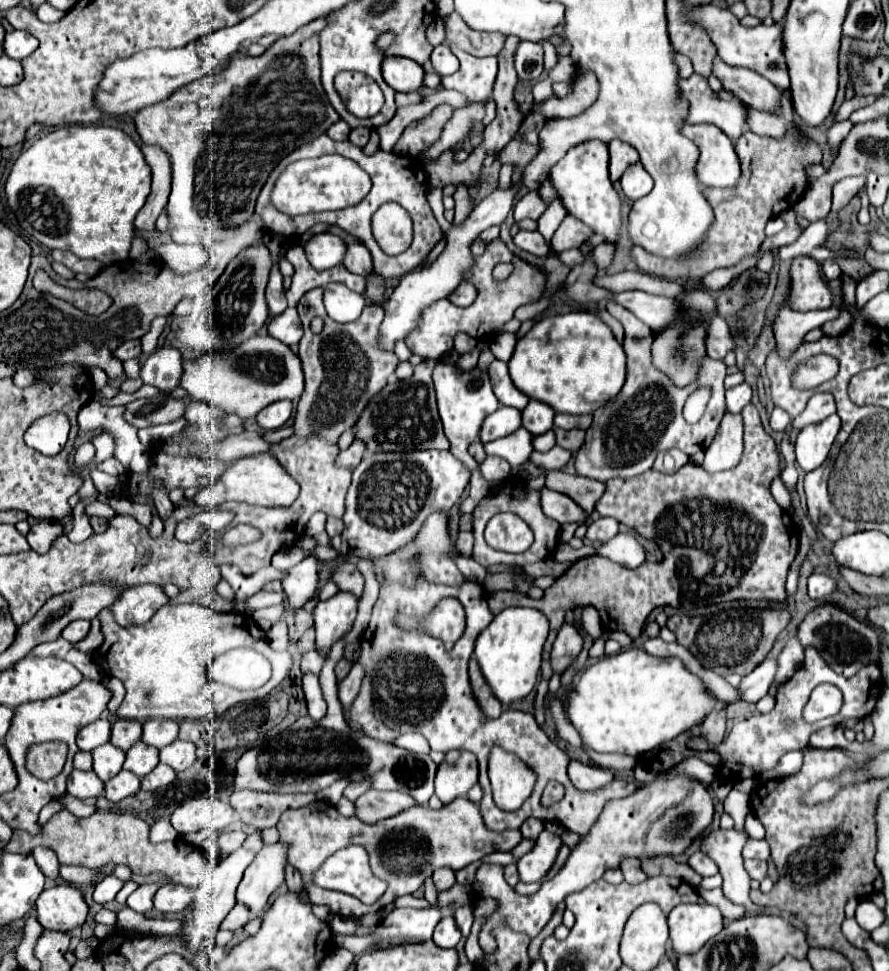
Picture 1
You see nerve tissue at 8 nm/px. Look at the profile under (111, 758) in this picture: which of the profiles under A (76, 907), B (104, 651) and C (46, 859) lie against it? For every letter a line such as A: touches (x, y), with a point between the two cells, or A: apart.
A: apart
B: apart
C: apart

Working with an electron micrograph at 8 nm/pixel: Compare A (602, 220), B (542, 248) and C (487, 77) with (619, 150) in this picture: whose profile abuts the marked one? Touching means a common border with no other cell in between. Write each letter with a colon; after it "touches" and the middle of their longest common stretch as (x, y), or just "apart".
A: touches (608, 165)
B: apart
C: apart

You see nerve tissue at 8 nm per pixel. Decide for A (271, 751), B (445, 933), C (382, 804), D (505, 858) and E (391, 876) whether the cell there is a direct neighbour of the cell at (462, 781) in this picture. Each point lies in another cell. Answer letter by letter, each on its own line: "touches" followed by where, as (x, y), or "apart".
A: touches (434, 779)
B: apart
C: apart
D: apart
E: touches (453, 799)

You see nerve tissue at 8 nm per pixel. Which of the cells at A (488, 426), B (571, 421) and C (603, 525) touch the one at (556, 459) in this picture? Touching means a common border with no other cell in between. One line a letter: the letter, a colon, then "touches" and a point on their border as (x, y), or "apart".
A: apart
B: apart
C: apart

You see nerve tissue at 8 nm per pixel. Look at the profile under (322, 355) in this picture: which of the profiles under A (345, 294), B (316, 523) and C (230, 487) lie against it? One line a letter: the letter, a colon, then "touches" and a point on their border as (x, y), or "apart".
A: touches (327, 313)
B: touches (311, 516)
C: touches (289, 476)

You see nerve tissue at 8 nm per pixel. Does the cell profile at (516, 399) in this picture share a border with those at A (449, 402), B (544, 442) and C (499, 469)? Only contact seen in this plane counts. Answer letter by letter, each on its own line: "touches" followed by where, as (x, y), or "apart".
A: touches (491, 388)
B: apart
C: apart

